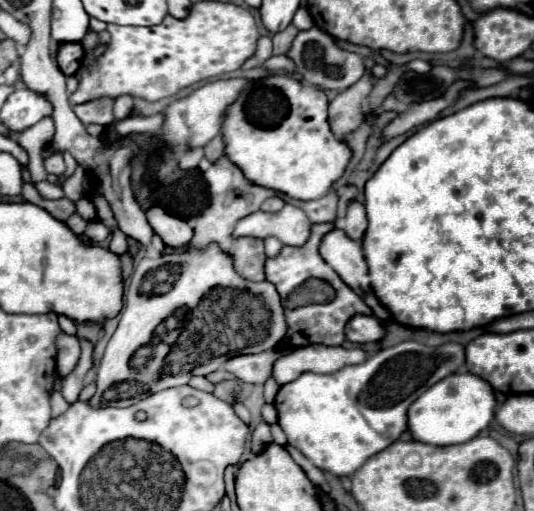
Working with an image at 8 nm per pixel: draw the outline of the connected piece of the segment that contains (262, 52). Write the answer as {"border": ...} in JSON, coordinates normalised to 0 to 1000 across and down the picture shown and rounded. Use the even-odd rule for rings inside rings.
{"border":[[[487,72],[476,108],[472,108],[457,127],[453,127],[453,135],[483,131],[483,127],[491,127],[506,108],[509,108],[509,80],[506,80],[506,72]]]}

